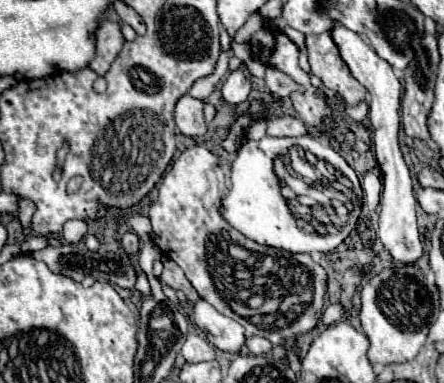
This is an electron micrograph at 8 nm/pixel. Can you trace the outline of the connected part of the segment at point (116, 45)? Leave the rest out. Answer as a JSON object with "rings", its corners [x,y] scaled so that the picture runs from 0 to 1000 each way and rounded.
{"rings":[[[239,47],[225,57],[216,99],[221,99],[216,151],[203,162],[203,178],[230,198],[230,193],[239,193],[239,183],[248,178],[257,151],[270,141],[279,99],[275,99],[275,84],[266,73],[266,57],[252,57]]]}

